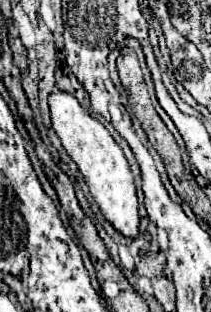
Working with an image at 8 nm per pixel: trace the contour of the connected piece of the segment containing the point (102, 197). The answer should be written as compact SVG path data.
M55 88L49 96L49 110L51 110L53 130L59 136L69 158L79 166L79 172L83 174L93 200L101 208L101 214L123 236L135 238L137 228L139 228L137 194L135 194L133 174L129 170L129 164L127 164L123 150L111 138L107 128L99 120L93 120L93 116L83 110L83 106L79 104L79 100L73 94L67 94L67 92Z

